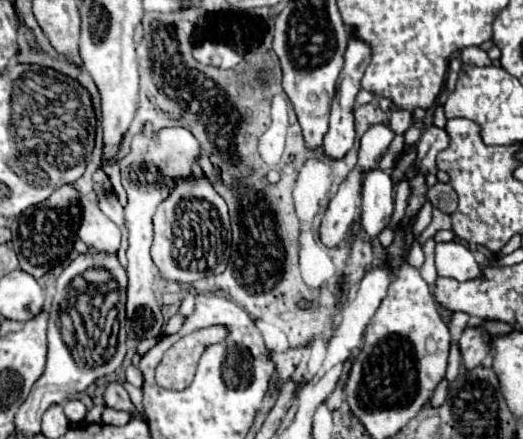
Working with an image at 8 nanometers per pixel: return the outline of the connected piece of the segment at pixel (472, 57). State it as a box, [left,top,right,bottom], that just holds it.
[460,47,490,65]

